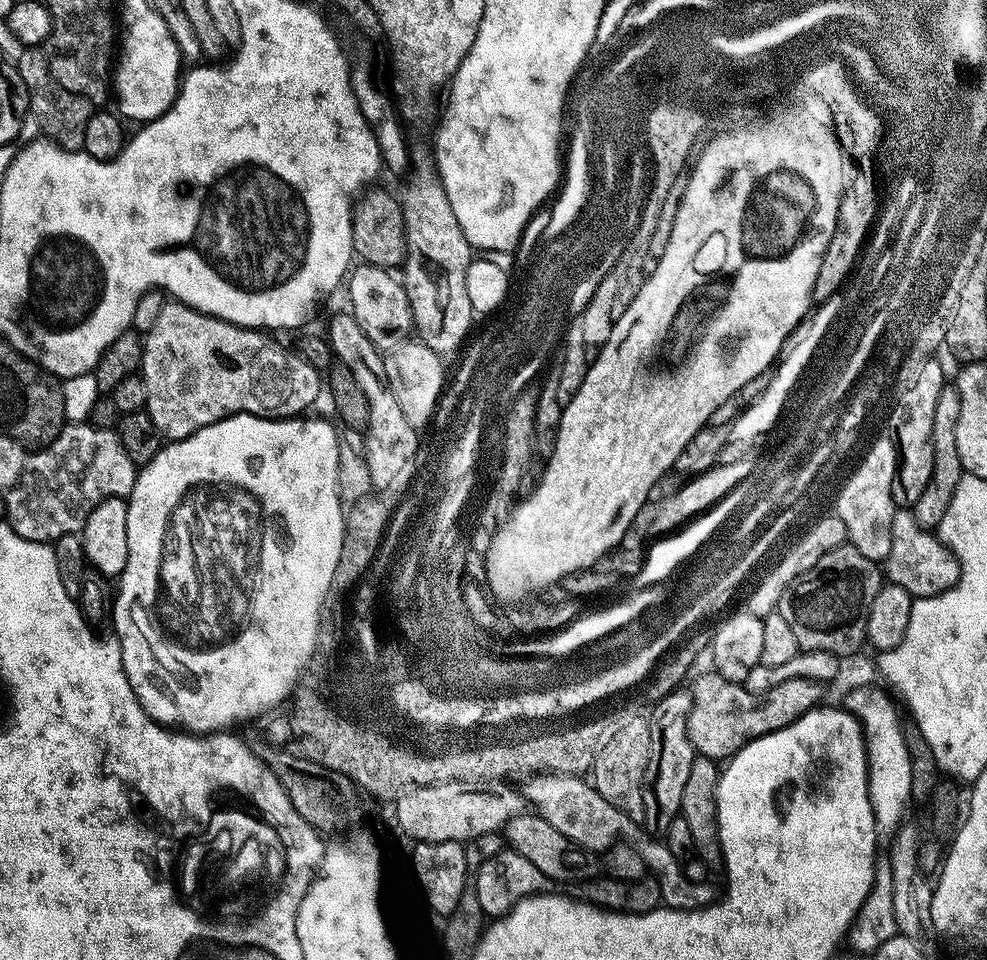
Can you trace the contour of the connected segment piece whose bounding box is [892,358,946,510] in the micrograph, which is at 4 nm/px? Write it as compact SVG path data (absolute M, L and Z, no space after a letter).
M939 359L927 363L924 372L921 373L919 383L911 391L904 408L902 419L899 421L898 437L902 445L902 466L896 481L892 483L892 497L894 502L904 510L911 509L912 505L922 498L922 490L926 490L926 482L930 482L930 474L934 470L934 410L938 406L938 394L946 387L944 380L944 368Z

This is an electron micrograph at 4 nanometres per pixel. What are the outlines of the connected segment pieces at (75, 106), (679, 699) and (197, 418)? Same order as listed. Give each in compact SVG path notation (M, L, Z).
M25 47L22 58L18 58L14 63L28 91L30 111L40 119L43 131L61 148L71 152L81 151L86 138L86 122L90 122L94 111L92 101L66 90L54 79L48 69L48 57L43 47Z
M688 690L680 691L665 691L648 716L650 758L642 786L644 807L642 828L645 833L655 838L663 837L668 831L670 822L674 822L674 818L680 815L682 790L686 786L690 766L696 761L698 755L688 737L688 715L692 705L692 693Z
M179 302L165 303L158 322L143 337L144 362L142 375L148 395L148 417L158 426L165 441L185 440L198 430L227 416L262 416L296 418L322 396L321 373L300 353L283 348L276 340L263 336L252 326L231 324L217 316L208 316L196 308Z

